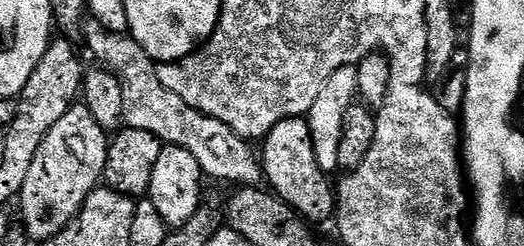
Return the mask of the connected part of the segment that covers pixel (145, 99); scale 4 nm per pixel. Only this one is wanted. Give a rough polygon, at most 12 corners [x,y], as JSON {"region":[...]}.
{"region":[[90,19],[90,50],[124,87],[122,121],[260,188],[262,163],[227,123],[161,86],[128,33]]}

